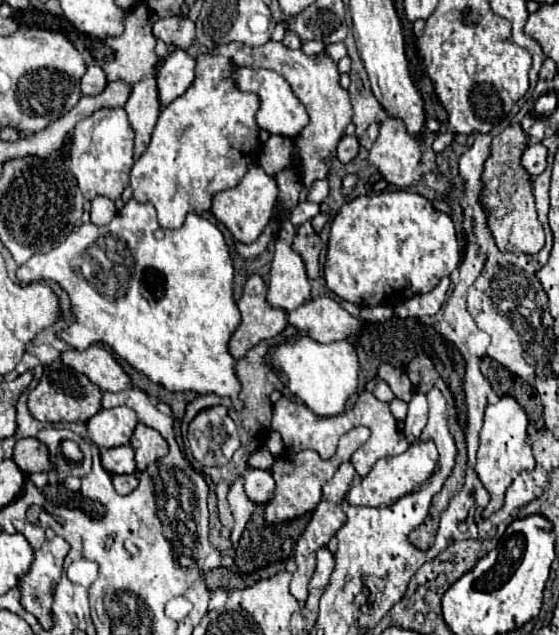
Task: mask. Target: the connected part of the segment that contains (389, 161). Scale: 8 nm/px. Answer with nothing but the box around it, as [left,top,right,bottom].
[369,116,421,188]

